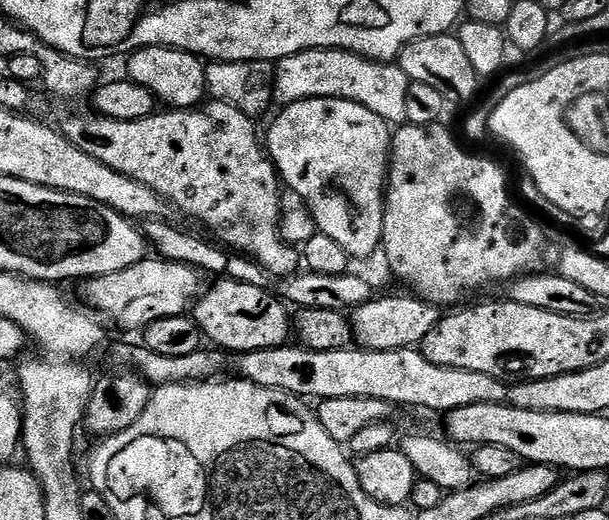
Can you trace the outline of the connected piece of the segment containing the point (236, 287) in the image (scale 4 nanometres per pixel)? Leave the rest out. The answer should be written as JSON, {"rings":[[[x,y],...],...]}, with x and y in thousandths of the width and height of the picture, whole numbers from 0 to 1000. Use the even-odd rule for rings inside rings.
{"rings":[[[363,538],[319,587],[322,627],[340,654],[343,648],[355,662],[350,665],[356,673],[392,683],[475,662],[483,640],[483,617],[475,588],[452,562],[404,542]]]}

